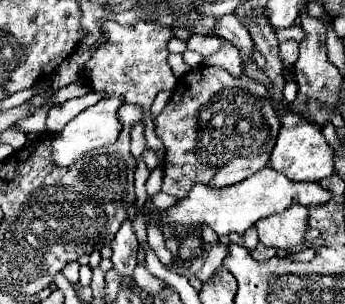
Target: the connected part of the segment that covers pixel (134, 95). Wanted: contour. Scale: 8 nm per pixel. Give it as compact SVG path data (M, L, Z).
M101 21L101 31L109 35L109 41L101 45L93 57L87 61L83 75L91 83L93 91L103 93L103 97L123 97L125 103L133 103L143 107L143 122L147 147L155 152L163 152L164 145L155 132L155 124L151 118L151 105L159 91L173 91L177 85L177 77L171 73L167 65L167 41L173 37L173 31L157 25L139 21L135 25L119 25L115 21Z

